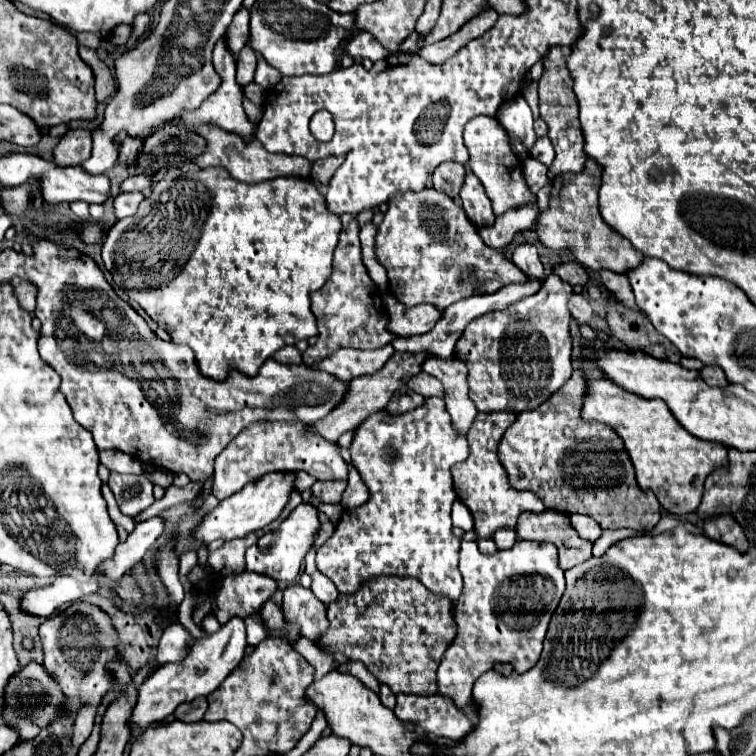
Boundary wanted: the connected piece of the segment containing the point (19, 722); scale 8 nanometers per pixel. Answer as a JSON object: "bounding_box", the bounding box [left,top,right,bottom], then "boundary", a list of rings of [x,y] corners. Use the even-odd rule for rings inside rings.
{"bounding_box":[4,662,66,738],"boundary":[[[32,662],[26,668],[22,668],[16,676],[10,678],[10,682],[6,686],[4,716],[10,726],[18,728],[20,738],[34,738],[40,734],[42,728],[46,728],[50,724],[50,720],[54,720],[56,716],[66,712],[62,706],[58,706],[58,704],[62,704],[60,700],[64,700],[64,698],[62,698],[62,692],[60,692],[60,686],[56,684],[56,680],[48,676],[44,666]]]}

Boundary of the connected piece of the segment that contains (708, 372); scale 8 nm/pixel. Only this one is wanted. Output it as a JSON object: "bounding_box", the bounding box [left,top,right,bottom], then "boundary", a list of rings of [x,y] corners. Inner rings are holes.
{"bounding_box":[700,366,728,386],"boundary":[[[704,366],[704,368],[700,370],[700,376],[702,376],[702,380],[704,380],[706,384],[710,384],[710,386],[726,386],[726,384],[728,384],[722,368],[718,368],[718,366]]]}

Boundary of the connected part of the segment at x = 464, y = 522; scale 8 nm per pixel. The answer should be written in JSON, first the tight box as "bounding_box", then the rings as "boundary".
{"bounding_box":[452,500,474,532],"boundary":[[[456,500],[454,506],[452,506],[452,520],[454,520],[454,524],[458,524],[460,528],[464,528],[466,532],[474,526],[472,516],[470,516],[470,510],[468,510],[460,500]]]}

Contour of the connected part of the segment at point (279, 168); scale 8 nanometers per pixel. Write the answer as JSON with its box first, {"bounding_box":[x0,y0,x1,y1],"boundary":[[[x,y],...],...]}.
{"bounding_box":[192,126,310,184],"boundary":[[[206,126],[198,128],[198,136],[206,140],[206,152],[194,156],[192,160],[198,168],[222,166],[232,174],[232,178],[246,184],[256,184],[256,182],[264,182],[280,176],[300,176],[300,178],[310,176],[310,162],[306,158],[266,152],[266,148],[262,148],[262,144],[258,144],[258,140],[254,138],[250,140],[250,144],[246,144],[246,140],[242,140],[240,136],[234,136],[234,132],[222,132],[222,128],[206,128]]]}

